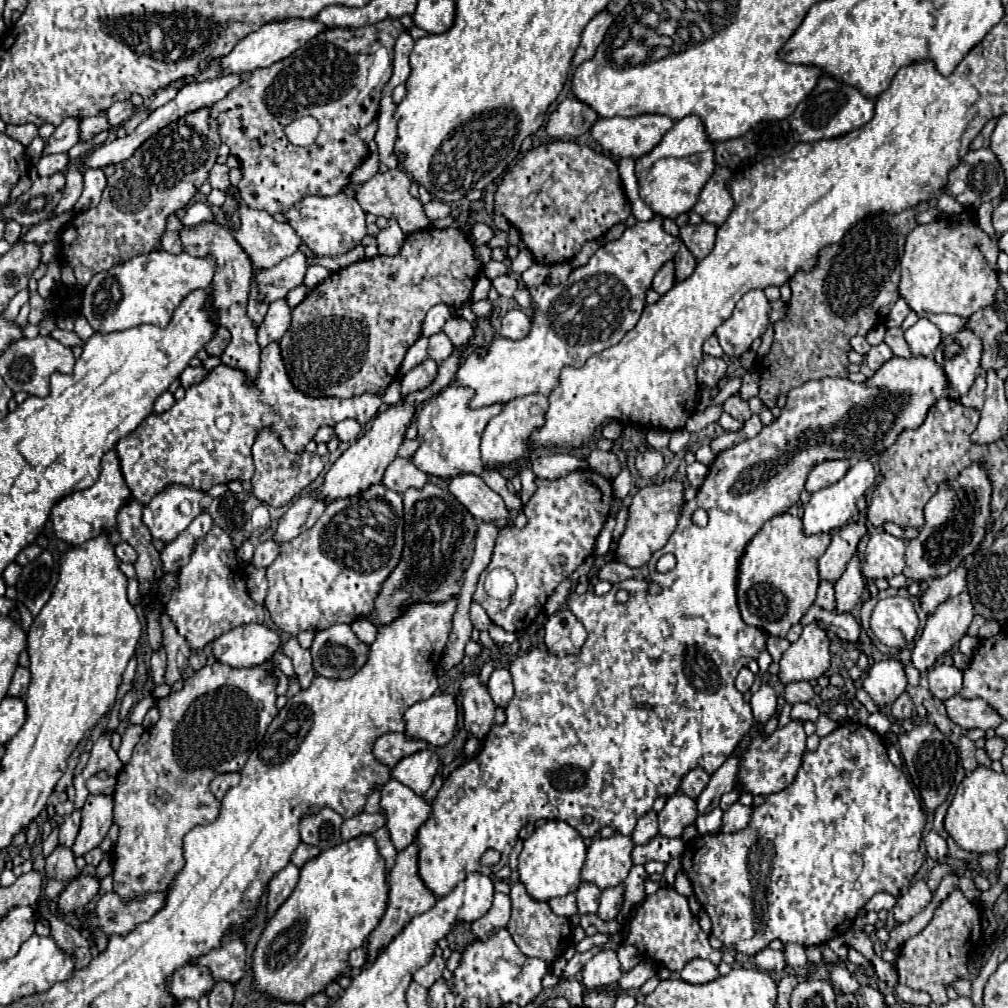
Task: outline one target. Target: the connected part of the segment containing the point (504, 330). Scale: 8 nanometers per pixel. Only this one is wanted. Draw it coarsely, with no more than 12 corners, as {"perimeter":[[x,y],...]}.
{"perimeter":[[508,310],[500,336],[520,340],[528,336],[532,320],[520,310]]}

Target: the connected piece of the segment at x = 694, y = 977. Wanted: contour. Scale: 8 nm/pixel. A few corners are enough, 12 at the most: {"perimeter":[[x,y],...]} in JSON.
{"perimeter":[[692,960],[680,972],[690,984],[716,980],[718,968],[708,960]]}

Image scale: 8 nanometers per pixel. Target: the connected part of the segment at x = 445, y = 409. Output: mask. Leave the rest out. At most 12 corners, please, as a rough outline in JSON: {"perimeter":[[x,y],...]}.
{"perimeter":[[450,384],[416,412],[422,472],[482,474],[480,438],[502,404],[470,410]]}

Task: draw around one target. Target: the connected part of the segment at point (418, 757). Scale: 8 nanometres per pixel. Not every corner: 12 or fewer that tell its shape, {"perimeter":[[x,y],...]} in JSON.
{"perimeter":[[432,748],[402,758],[392,778],[422,796],[438,766]]}

